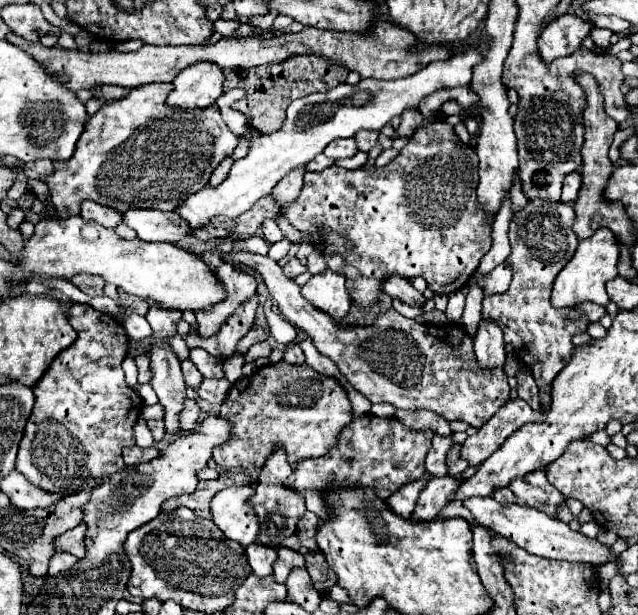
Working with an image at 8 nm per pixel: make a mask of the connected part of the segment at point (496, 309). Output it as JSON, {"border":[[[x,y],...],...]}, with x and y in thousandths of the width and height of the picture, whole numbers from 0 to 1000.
{"border":[[[831,324],[821,340],[809,343],[796,372],[803,408],[793,428],[806,444],[799,470],[771,483],[759,483],[755,489],[755,515],[774,519],[784,528],[790,538],[790,558],[803,561],[812,580],[834,600],[853,665],[859,665],[865,655],[865,620],[897,584],[897,548],[903,541],[915,541],[925,525],[918,512],[890,519],[890,509],[903,499],[875,502],[862,493],[865,460],[890,421],[900,415],[906,398],[906,385],[897,372],[900,356],[900,337],[884,327]]]}

